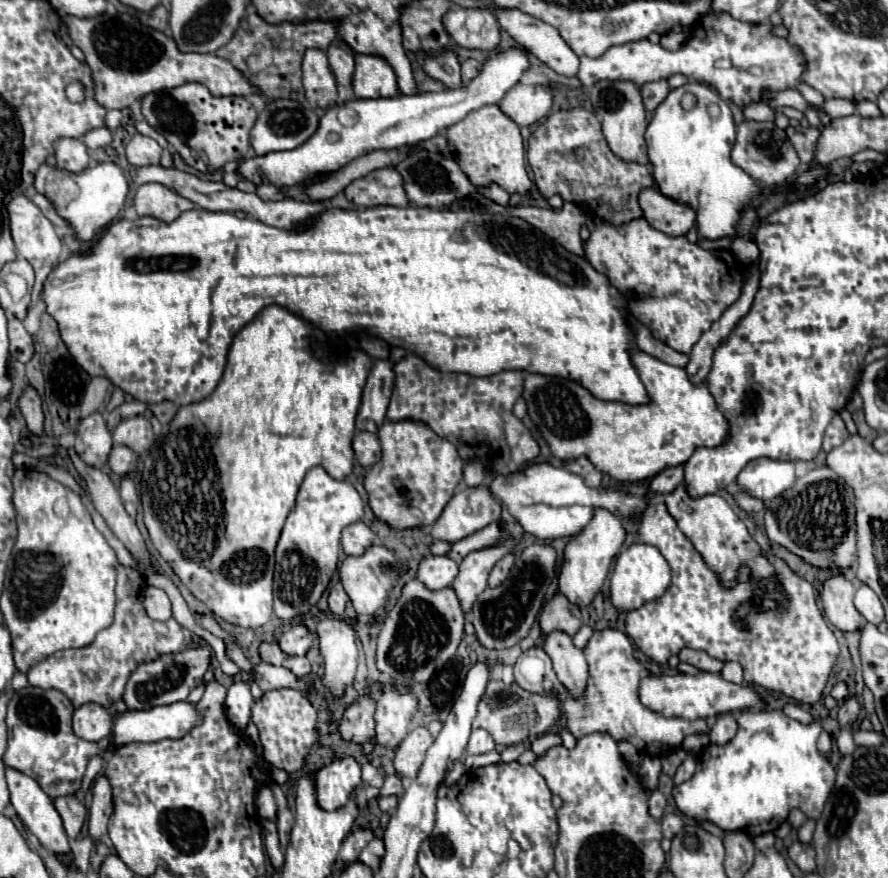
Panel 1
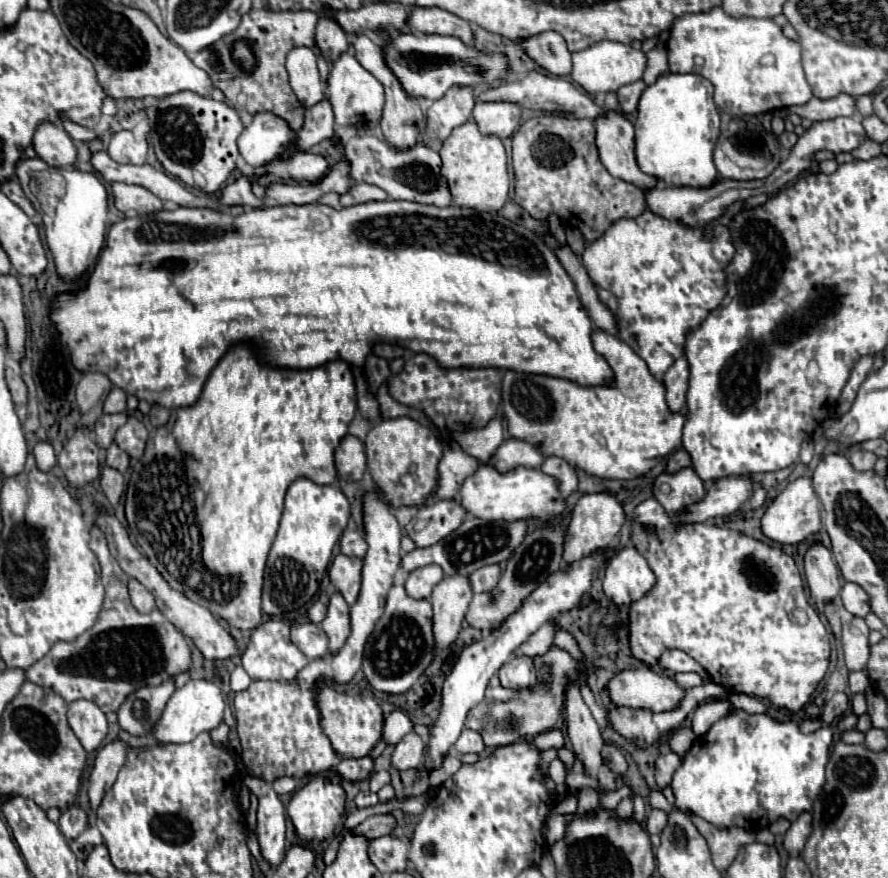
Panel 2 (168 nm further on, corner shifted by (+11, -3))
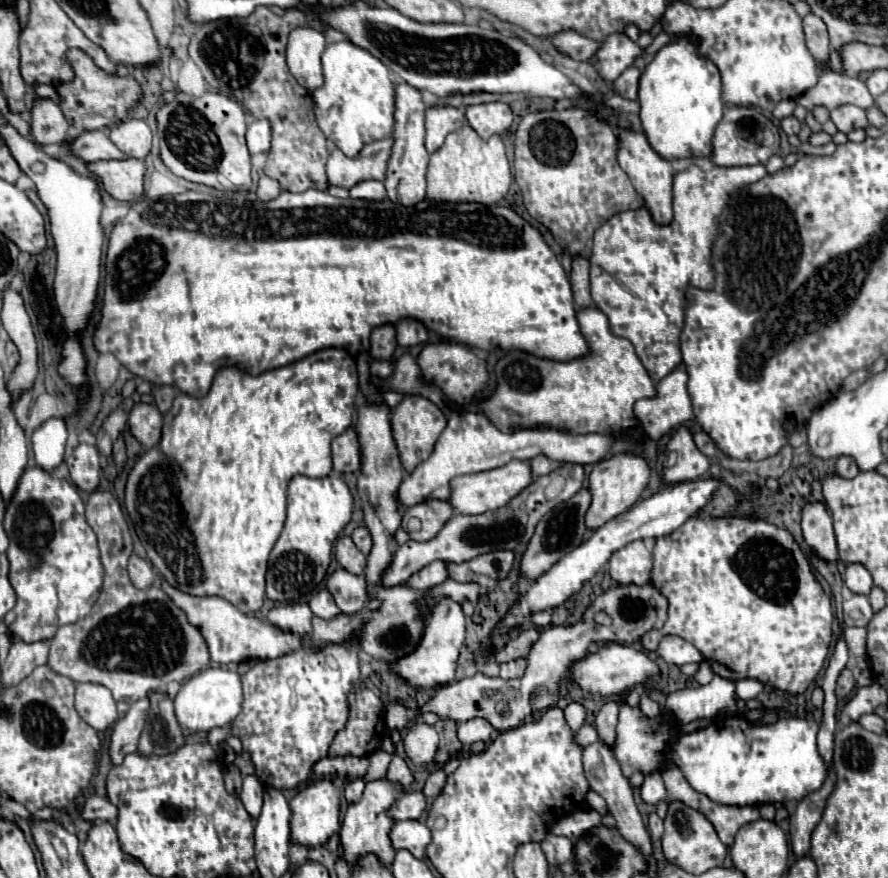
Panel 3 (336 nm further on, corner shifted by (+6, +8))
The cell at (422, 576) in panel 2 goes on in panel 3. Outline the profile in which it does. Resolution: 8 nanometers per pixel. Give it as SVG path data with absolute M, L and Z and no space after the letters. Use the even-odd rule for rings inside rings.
M434 561L430 565L426 565L424 569L420 569L418 573L414 573L408 579L408 585L418 589L418 591L426 591L430 587L436 587L440 583L444 583L448 579L448 571L446 571L446 563L442 561Z

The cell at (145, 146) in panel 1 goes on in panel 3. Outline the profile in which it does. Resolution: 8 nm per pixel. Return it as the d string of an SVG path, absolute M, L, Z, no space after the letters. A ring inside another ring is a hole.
M126 119L110 129L110 139L128 157L144 159L150 153L152 131L142 119Z

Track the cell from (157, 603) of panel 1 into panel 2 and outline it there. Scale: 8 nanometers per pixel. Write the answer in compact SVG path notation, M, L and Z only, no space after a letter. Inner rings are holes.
M135 578L129 580L129 596L133 606L139 612L151 612L155 608L155 598L149 590L145 590L145 586L141 586L141 582L137 582Z

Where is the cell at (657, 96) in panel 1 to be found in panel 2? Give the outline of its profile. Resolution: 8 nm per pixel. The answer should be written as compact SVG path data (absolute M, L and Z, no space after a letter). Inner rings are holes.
M637 80L637 82L631 82L631 84L625 84L617 90L617 98L619 98L619 110L623 114L633 114L637 110L637 104L639 104L639 98L641 98L641 92L645 90L645 82L643 80Z

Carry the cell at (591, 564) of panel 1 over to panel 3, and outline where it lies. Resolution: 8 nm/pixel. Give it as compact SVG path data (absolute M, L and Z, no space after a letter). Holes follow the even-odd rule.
M620 453L596 463L592 473L588 475L588 491L592 495L592 503L590 509L586 511L586 527L594 531L602 527L606 521L614 519L616 515L628 511L648 485L648 479L650 479L650 469L646 461L632 453Z

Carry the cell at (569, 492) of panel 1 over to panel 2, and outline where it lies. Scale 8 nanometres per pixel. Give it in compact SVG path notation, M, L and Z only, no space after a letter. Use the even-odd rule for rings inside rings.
M481 466L473 476L469 476L461 488L461 506L467 514L483 520L529 520L529 518L555 518L565 510L565 500L557 490L557 480L543 474L541 470L527 470L517 466L513 472L499 474L491 466Z

